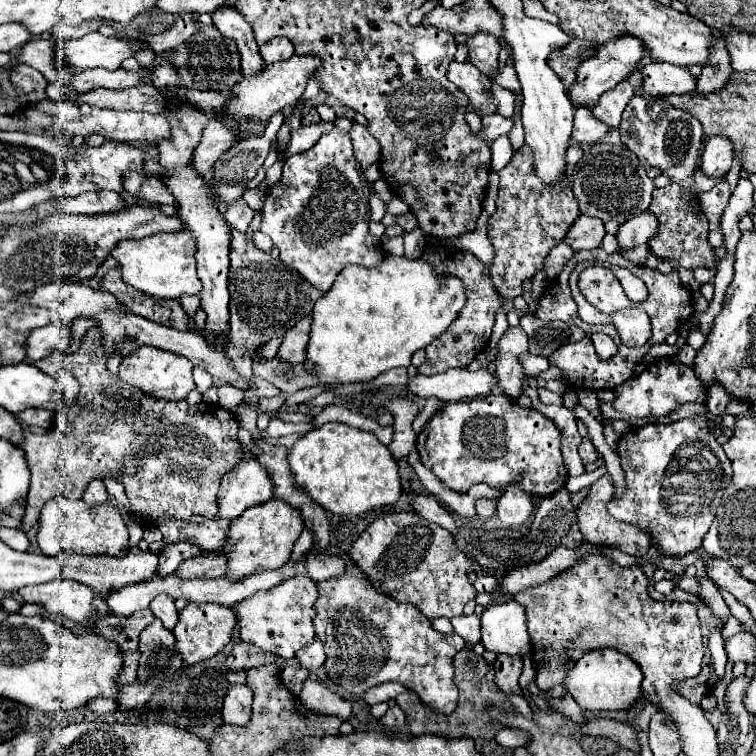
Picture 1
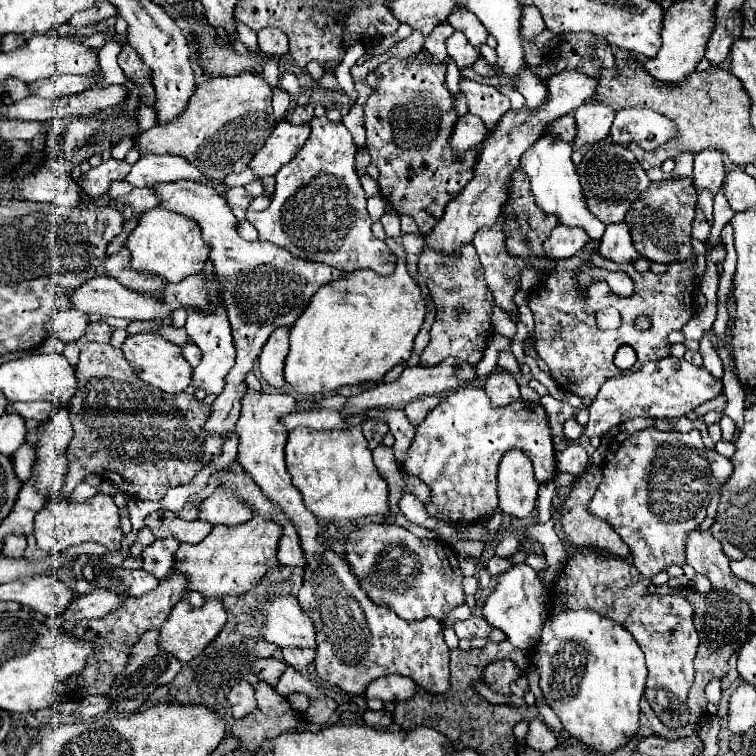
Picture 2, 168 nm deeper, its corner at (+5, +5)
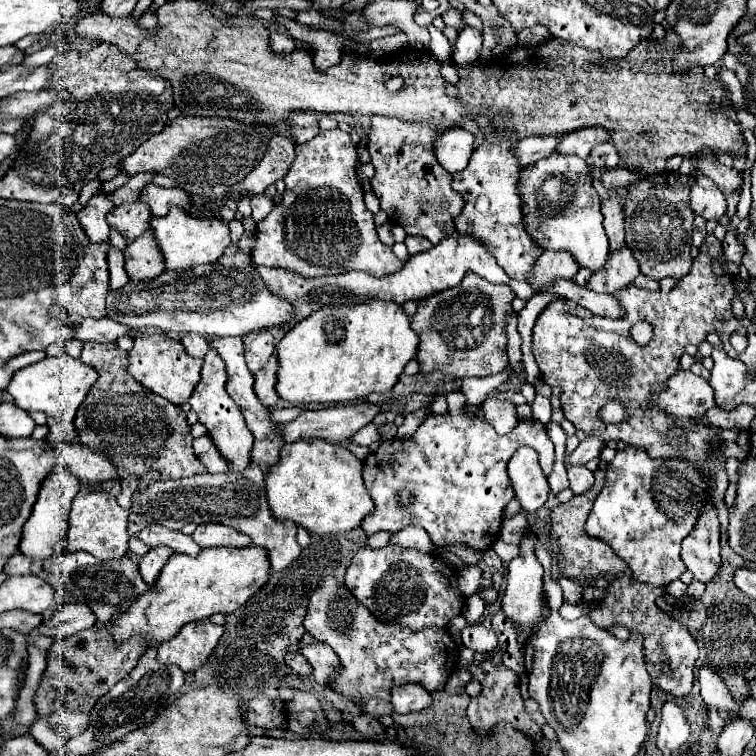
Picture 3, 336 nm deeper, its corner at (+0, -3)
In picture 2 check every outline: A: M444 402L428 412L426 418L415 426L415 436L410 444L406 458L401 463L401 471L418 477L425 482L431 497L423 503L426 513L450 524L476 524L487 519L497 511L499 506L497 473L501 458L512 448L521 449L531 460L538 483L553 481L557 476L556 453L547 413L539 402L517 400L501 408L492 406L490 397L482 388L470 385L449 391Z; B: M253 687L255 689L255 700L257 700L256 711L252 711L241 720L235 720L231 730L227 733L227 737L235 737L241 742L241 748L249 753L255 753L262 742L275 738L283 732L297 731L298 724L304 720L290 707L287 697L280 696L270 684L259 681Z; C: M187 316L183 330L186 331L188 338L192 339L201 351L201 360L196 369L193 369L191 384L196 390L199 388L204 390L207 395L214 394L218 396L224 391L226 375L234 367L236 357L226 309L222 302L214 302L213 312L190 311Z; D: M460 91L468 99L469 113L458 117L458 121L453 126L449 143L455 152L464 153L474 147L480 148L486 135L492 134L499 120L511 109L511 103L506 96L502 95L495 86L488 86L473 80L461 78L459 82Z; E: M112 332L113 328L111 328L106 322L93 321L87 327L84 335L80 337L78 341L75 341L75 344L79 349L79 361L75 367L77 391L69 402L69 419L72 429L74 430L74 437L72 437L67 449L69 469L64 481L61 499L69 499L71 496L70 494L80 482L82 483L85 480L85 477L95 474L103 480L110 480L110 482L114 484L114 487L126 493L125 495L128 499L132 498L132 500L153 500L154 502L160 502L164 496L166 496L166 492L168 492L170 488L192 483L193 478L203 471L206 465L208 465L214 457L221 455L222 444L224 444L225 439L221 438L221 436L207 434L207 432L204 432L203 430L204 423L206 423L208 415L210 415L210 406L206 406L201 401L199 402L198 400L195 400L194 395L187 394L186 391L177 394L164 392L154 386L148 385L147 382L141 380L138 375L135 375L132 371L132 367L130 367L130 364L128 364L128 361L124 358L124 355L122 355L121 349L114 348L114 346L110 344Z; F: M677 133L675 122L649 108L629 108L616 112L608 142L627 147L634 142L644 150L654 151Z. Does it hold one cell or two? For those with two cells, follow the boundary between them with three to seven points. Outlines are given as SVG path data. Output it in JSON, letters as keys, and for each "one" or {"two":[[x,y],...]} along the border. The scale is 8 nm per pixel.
{"A":"one","B":"one","C":"one","D":{"two":[[469,113],[473,113],[481,121],[486,134]]},"E":"one","F":"one"}

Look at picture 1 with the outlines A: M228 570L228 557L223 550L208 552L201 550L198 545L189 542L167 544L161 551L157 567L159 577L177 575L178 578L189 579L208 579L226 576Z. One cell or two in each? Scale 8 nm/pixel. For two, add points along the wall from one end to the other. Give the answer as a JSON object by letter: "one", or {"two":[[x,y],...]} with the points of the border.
{"A":{"two":[[202,552],[187,558],[174,573]]}}

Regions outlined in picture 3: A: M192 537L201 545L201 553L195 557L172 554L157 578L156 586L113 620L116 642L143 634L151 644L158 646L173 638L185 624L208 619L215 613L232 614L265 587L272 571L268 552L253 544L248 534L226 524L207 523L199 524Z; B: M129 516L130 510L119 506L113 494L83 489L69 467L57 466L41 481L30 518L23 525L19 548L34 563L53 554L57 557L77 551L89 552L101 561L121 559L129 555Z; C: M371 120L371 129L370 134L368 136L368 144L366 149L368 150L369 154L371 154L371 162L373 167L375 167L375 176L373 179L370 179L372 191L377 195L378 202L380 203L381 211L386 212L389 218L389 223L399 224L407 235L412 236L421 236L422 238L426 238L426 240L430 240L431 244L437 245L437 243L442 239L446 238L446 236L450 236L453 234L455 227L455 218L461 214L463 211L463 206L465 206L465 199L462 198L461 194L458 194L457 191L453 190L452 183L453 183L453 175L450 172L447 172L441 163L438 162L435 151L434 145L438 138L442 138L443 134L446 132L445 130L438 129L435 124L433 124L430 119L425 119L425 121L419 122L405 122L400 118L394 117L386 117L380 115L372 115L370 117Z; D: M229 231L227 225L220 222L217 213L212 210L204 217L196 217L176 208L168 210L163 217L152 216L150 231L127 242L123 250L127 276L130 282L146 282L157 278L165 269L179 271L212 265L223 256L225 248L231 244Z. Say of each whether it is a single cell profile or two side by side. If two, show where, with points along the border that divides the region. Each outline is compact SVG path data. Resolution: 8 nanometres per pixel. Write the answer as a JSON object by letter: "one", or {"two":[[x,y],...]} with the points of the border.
{"A":{"two":[[251,543],[242,547],[219,545],[202,548]]},"B":{"two":[[84,489],[71,501],[65,539],[61,549],[62,553]]},"C":"one","D":{"two":[[150,231],[157,250],[161,254],[161,260],[165,268]]}}

